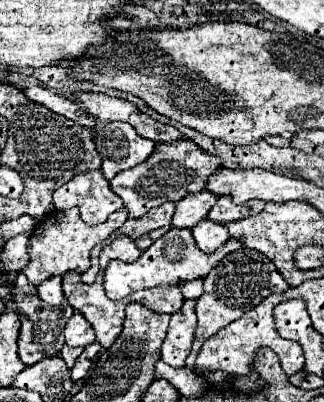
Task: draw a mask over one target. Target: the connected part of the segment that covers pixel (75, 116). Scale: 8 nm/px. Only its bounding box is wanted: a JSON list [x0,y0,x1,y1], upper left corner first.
[23,86,95,130]

